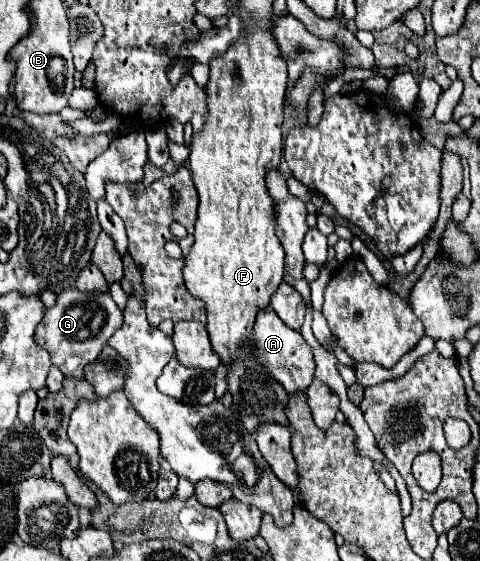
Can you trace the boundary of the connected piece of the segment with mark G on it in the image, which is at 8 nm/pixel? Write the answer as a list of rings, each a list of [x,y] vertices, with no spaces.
[[[67,288],[57,296],[53,308],[45,310],[45,316],[37,328],[37,342],[51,354],[55,366],[61,368],[65,376],[83,378],[85,364],[97,360],[99,352],[119,328],[123,320],[123,312],[113,302],[109,292],[79,292],[77,288]]]

